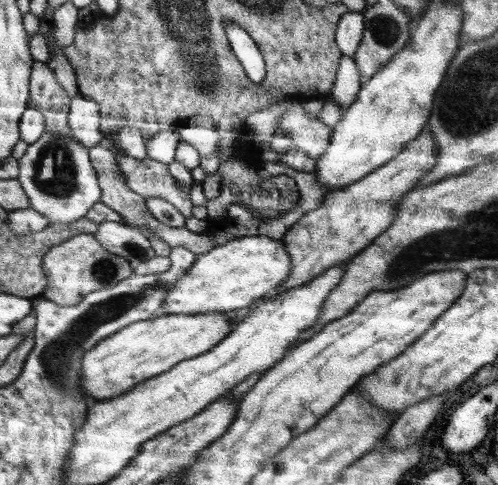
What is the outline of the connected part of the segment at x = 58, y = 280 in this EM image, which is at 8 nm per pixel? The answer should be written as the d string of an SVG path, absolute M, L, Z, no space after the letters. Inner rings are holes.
M94 234L71 236L66 242L51 248L42 260L42 269L49 279L42 296L63 307L78 305L91 293L117 285L119 281L129 279L134 274L129 262L124 257L111 253Z

